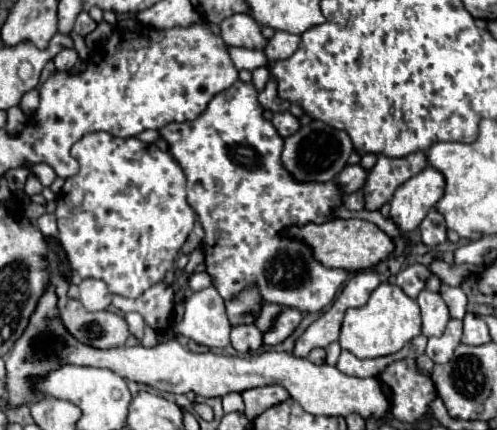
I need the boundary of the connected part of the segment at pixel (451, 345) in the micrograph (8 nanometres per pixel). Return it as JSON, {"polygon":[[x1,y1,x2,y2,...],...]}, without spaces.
{"polygon":[[452,319,446,325,446,331,442,337,430,337,428,339,426,355,434,363,448,363,454,355,454,349,460,345,460,337,462,337,462,321]]}

